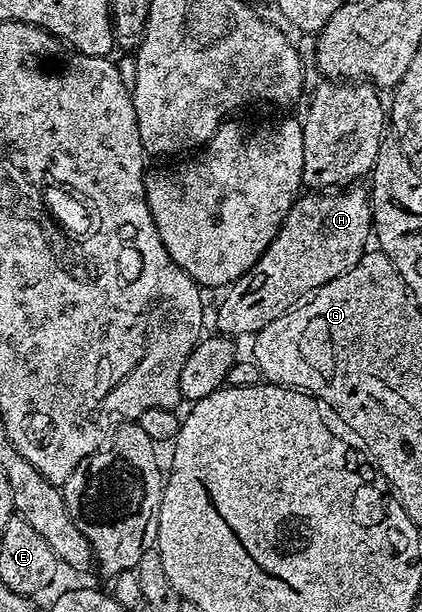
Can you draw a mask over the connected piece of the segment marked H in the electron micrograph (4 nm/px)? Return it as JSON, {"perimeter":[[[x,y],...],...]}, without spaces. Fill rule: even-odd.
{"perimeter":[[[351,185],[346,189],[336,190],[336,195],[331,193],[317,193],[321,195],[300,194],[298,199],[284,217],[279,231],[272,239],[272,243],[261,253],[259,260],[252,265],[251,270],[244,273],[238,280],[226,288],[227,296],[219,307],[219,316],[215,323],[218,334],[228,337],[235,335],[254,336],[265,325],[277,321],[286,311],[291,310],[300,301],[306,300],[308,296],[324,287],[333,277],[345,273],[355,262],[365,254],[365,248],[369,243],[369,236],[373,231],[371,221],[371,204],[366,190],[363,191]]]}

